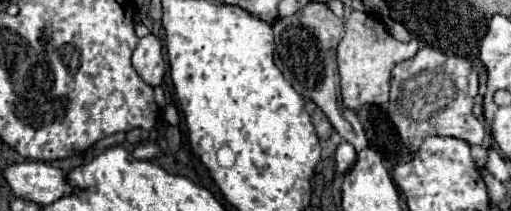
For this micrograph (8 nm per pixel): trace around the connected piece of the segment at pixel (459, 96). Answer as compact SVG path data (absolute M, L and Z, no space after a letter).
M423 47L413 59L393 67L389 117L409 151L417 151L423 139L431 135L455 137L483 149L491 147L491 135L487 135L483 123L473 115L473 97L467 93L467 75L471 69L473 65L467 57L449 57L433 47Z

